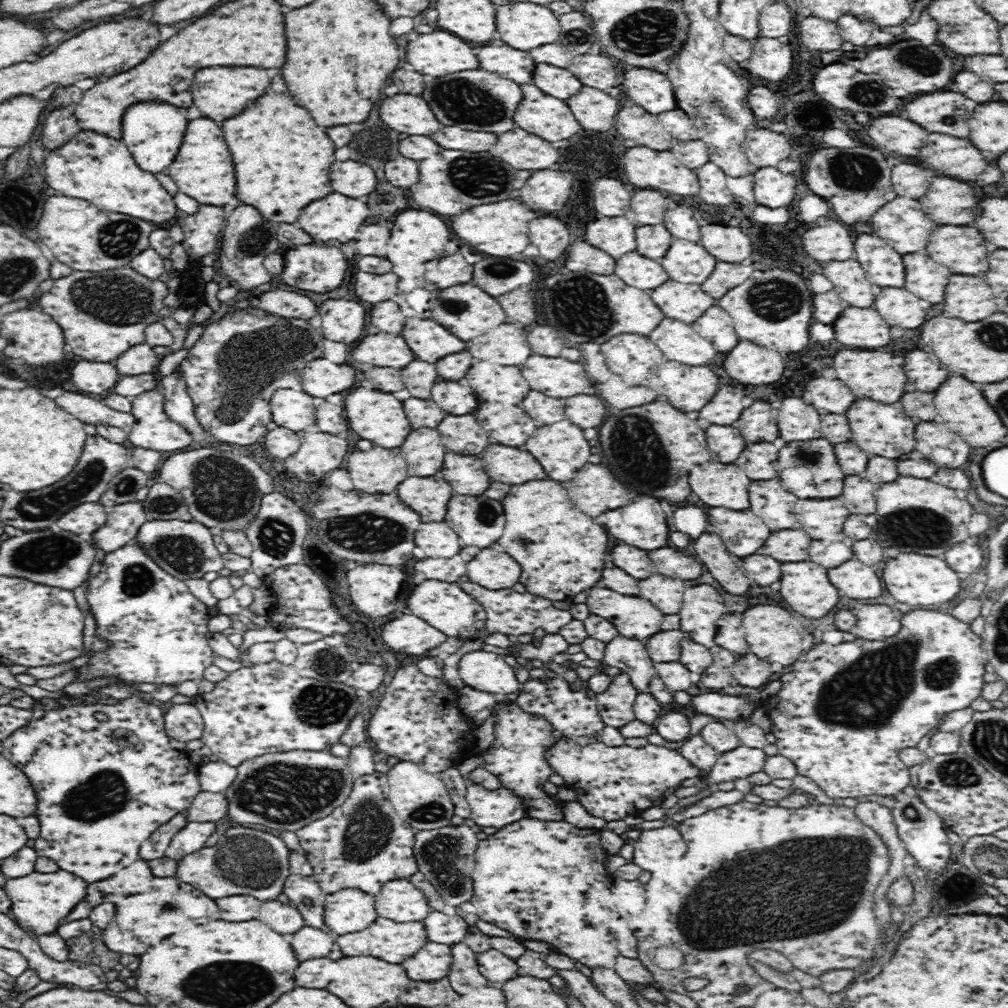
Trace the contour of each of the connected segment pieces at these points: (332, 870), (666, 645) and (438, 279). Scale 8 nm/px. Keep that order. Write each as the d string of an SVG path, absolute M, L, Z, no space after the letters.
M387 773L366 774L355 777L348 798L342 806L335 808L325 818L317 819L294 833L304 855L293 849L288 850L288 862L292 873L312 875L325 895L342 889L360 889L368 894L378 894L388 881L408 879L418 871L414 856L414 830L396 813L389 799Z
M659 630L646 638L643 643L649 657L655 664L659 662L676 662L681 657L681 640L685 636L678 630Z
M462 254L432 260L426 266L427 284L436 284L436 288L450 288L456 284L464 284L470 278L472 278L472 264L468 264Z

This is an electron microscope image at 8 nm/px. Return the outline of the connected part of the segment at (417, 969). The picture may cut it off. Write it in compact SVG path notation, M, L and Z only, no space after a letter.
M427 941L402 966L412 980L436 982L448 976L452 960L450 945Z

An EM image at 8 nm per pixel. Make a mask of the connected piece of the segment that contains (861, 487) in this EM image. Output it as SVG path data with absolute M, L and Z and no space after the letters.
M846 476L843 488L843 504L851 514L876 514L877 503L874 498L873 482L866 480L866 478L860 478L860 476Z

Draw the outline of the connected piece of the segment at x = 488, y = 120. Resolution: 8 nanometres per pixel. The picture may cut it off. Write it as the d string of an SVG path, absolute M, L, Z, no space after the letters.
M464 70L456 74L446 74L444 78L426 76L426 88L422 98L432 106L432 112L444 126L459 126L464 130L491 132L501 135L517 127L514 110L522 100L520 86L512 80L500 78L498 74L486 70Z

